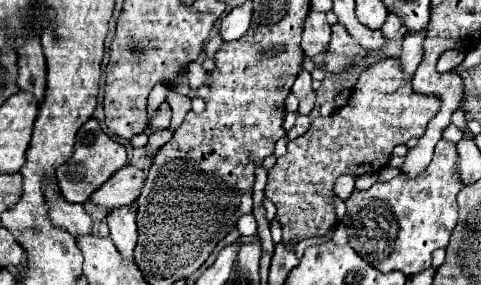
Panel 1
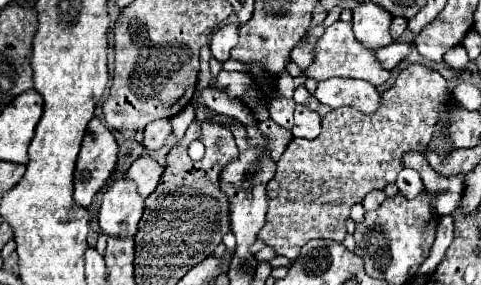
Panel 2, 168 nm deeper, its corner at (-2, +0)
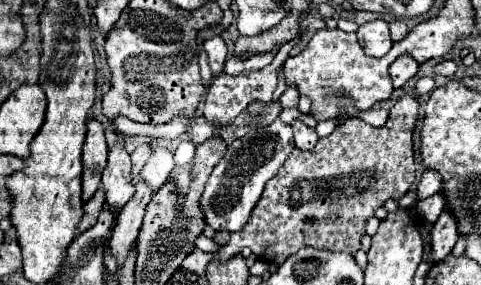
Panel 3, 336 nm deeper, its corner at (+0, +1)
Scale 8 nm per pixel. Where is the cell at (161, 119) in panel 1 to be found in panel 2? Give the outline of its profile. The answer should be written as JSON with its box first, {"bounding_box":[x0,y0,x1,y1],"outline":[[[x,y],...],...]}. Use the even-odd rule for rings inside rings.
{"bounding_box":[144,118,172,150],"outline":[[[162,118],[162,120],[154,120],[144,128],[144,146],[150,150],[158,150],[164,146],[164,140],[170,136],[172,126],[170,126],[170,118]]]}

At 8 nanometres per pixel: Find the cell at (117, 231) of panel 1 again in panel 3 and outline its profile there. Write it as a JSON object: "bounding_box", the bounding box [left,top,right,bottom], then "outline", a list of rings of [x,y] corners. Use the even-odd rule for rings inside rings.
{"bounding_box":[102,145,134,209],"outline":[[[114,145],[108,149],[108,165],[102,173],[102,185],[106,187],[106,203],[114,209],[122,209],[134,193],[134,183],[130,181],[130,155],[124,145]]]}

